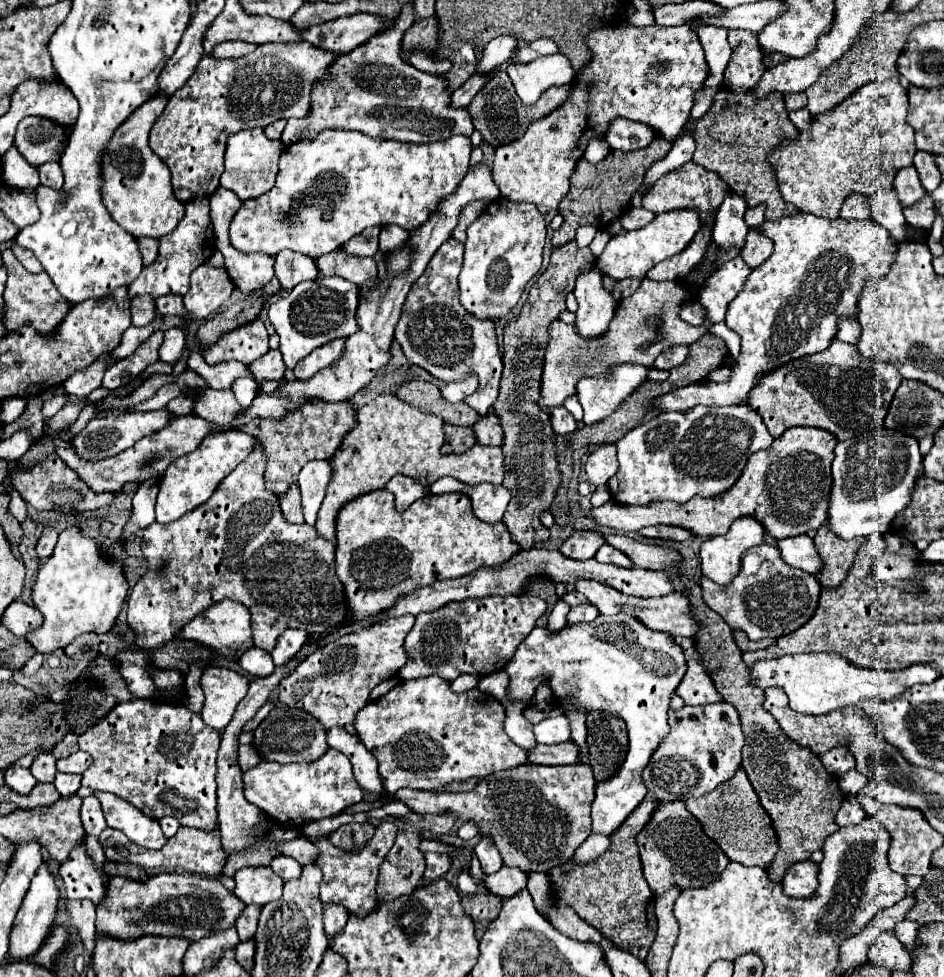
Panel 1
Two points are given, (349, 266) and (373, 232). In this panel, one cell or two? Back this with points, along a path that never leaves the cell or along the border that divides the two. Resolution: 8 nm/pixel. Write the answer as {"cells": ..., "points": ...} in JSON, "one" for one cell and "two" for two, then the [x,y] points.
{"cells":"two","points":[[342,248],[344,251],[346,251],[346,253],[349,253],[351,256],[373,257]]}

